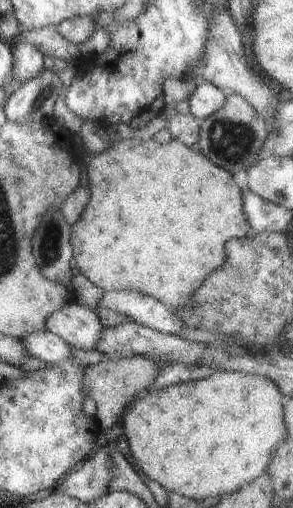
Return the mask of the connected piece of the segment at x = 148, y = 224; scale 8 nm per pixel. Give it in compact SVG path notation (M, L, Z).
M76 134L71 135L72 141L76 139L79 142L77 149L82 157L83 172L87 175L88 190L90 191L89 202L85 206L85 210L81 212L81 216L71 226L71 234L69 245L72 246L73 260L77 264L76 270L81 272L91 284L105 291L130 291L145 297L156 299L158 302L173 308L173 310L181 309L187 306L187 300L197 291L199 286L204 282L203 276L215 272L223 262L225 262L225 244L234 239L243 239L244 237L253 237L254 233L248 226L242 210L242 192L241 188L233 182L233 174L222 170L220 167L212 164L205 156L198 151L193 150L174 139L163 144L155 142L153 139L140 141L134 139L124 139L117 143L110 144L104 152L85 155L85 146Z

